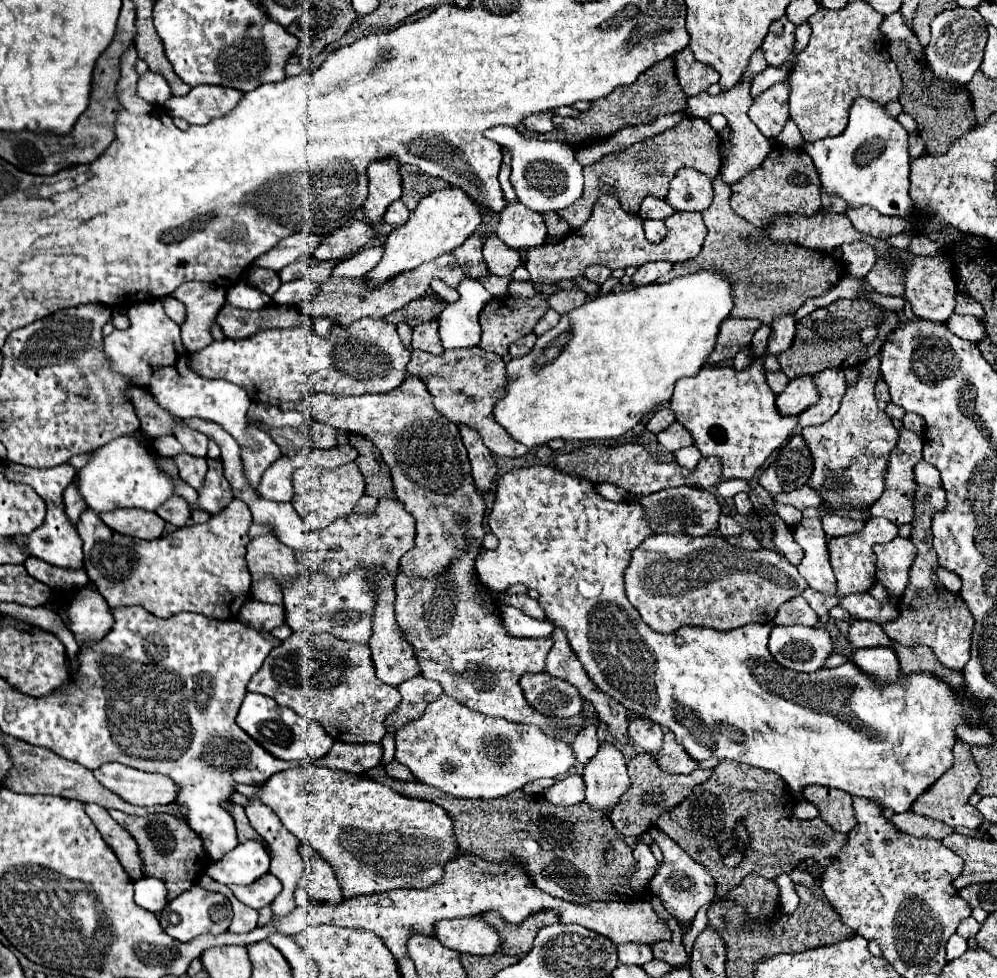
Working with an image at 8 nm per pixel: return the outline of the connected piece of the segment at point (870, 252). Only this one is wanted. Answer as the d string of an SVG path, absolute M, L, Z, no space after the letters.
M846 243L846 245L842 245L842 259L846 263L848 275L852 275L856 279L864 279L866 273L876 263L874 249L864 245L864 243L850 243L850 245Z

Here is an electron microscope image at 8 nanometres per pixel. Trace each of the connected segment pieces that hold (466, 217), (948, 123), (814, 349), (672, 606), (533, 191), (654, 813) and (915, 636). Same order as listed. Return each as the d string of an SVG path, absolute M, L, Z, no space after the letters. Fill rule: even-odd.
M446 187L442 191L426 195L424 199L420 199L410 219L404 225L390 231L384 245L384 255L380 263L370 271L372 285L384 283L386 279L394 277L396 271L410 271L444 253L452 253L476 231L480 221L482 221L480 205L474 205L474 199L470 199L470 195L460 191L460 187Z
M892 41L888 47L888 53L896 63L904 81L904 89L898 99L902 103L902 111L916 119L918 135L926 143L926 151L932 155L938 155L938 153L944 155L950 149L950 145L956 139L960 139L960 135L966 135L968 131L972 131L972 127L976 127L968 91L962 85L952 85L936 79L924 59L914 59L908 55L908 47L904 41Z
M838 299L828 307L816 309L810 315L806 315L802 321L796 323L796 337L794 343L788 351L778 355L778 363L782 371L788 375L788 379L806 375L806 373L820 373L824 369L848 369L848 367L858 367L868 357L876 355L880 347L884 345L886 337L890 331L898 327L898 315L894 313L884 313L878 305L864 301L864 299ZM874 325L878 329L878 337L870 343L864 345L860 339L862 329Z
M652 535L648 539L644 539L644 543L640 543L640 547L636 547L636 551L632 551L632 559L630 559L630 565L628 569L624 571L624 581L626 581L626 595L628 595L628 601L630 605L640 613L640 617L658 633L674 633L678 627L682 625L700 625L700 627L710 627L710 629L718 629L718 631L730 631L730 629L736 629L736 627L742 627L742 625L748 625L748 623L760 623L760 625L766 625L766 623L772 623L774 621L774 615L778 611L778 607L782 603L786 603L788 599L800 595L808 585L806 581L798 575L798 569L784 557L780 555L778 551L774 549L758 549L758 551L748 551L748 549L742 549L742 547L734 547L730 545L724 537L720 535L708 535L708 537L688 537L688 535Z
M492 127L484 133L488 139L506 145L512 155L510 183L522 205L532 211L560 211L582 195L582 167L574 159L574 147L560 141L540 141L520 135L514 127Z
M642 753L642 755L632 757L627 763L627 769L632 785L630 785L630 789L620 797L620 803L616 805L616 809L610 811L608 817L610 817L610 821L614 823L614 829L616 829L620 835L630 837L630 839L636 839L642 831L650 829L650 827L658 821L658 817L660 817L664 811L676 807L676 805L692 791L694 785L704 783L704 781L712 775L712 771L702 771L702 769L696 769L696 771L692 771L692 773L688 773L688 775L664 773L664 771L656 765L654 757L648 755L648 753Z
M918 487L916 491L916 515L912 521L912 543L918 547L918 557L914 559L914 565L910 569L910 583L904 591L904 595L898 599L898 617L882 623L882 629L890 639L896 639L902 645L928 645L938 661L950 669L960 671L970 659L970 635L974 629L974 617L966 605L966 601L948 589L942 587L936 567L936 551L932 547L932 515L944 511L946 507L946 495L944 489L928 489Z

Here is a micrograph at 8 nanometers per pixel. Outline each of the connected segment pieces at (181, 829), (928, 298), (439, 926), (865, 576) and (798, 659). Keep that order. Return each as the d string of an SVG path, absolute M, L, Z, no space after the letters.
M110 809L108 813L116 823L120 823L136 839L138 851L142 857L144 875L164 881L164 885L168 887L168 903L176 899L180 893L188 891L206 873L210 859L202 847L202 839L188 827L186 821L176 819L168 813L154 813L144 817L126 815L116 809Z
M948 257L936 259L912 259L912 267L908 267L908 275L904 275L904 299L910 303L916 317L926 321L946 321L954 311L954 295L956 281L952 277L952 261Z
M481 915L466 917L465 921L442 919L436 923L434 937L460 953L492 955L500 951L500 937Z
M874 517L874 519L870 519L864 525L864 529L860 533L852 533L852 535L830 539L828 549L830 549L830 559L832 559L834 575L838 579L840 595L866 593L874 585L874 581L876 581L876 555L874 555L872 547L874 547L874 543L892 541L896 535L898 535L898 527L894 523L890 523L884 517Z
M774 625L768 649L780 665L812 673L824 669L826 659L832 655L832 639L824 627Z

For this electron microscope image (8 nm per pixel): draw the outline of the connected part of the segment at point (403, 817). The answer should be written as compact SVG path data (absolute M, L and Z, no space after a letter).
M304 765L272 775L262 787L240 785L236 791L246 797L256 795L282 819L288 831L292 831L300 841L312 845L334 869L344 897L384 893L398 887L428 887L438 883L444 875L444 865L458 851L456 835L452 835L452 821L442 807L430 801L404 797L366 775Z

